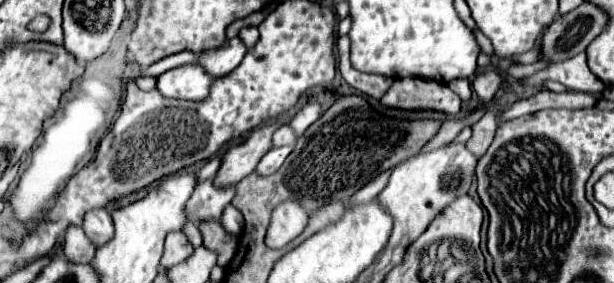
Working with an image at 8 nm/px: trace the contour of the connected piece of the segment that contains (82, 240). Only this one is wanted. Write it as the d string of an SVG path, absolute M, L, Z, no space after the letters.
M81 226L67 228L63 254L69 260L75 260L75 262L91 262L93 256L95 256L95 250L97 250L95 244L87 238L87 234L85 234L85 230Z

